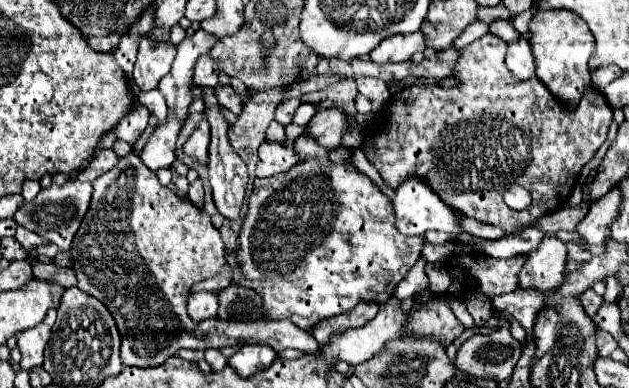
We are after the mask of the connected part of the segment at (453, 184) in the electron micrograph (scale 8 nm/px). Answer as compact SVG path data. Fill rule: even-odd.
M486 33L482 39L462 49L462 57L456 67L460 87L442 89L436 85L436 79L418 79L414 85L400 91L382 111L384 127L366 131L368 139L372 137L372 147L366 157L392 189L396 189L404 179L420 175L428 179L432 189L448 207L482 223L500 227L506 235L518 235L542 215L566 205L574 185L578 183L582 167L594 157L608 137L612 109L604 95L592 87L586 87L580 103L574 109L568 109L538 77L528 81L512 79L504 65L506 47L508 43L504 39ZM510 185L522 185L530 191L532 203L528 209L514 211L504 203L502 193Z

